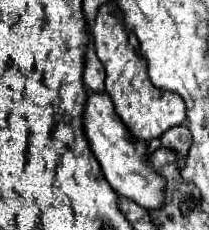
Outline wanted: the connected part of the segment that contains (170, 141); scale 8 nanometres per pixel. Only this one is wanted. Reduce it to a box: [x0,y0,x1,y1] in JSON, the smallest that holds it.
[161,125,191,161]

